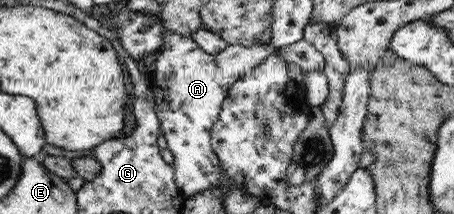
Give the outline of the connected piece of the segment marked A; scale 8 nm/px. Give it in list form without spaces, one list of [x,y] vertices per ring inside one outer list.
[[[164,28],[164,44],[160,46],[155,52],[158,53],[156,56],[156,70],[154,70],[154,75],[152,75],[152,85],[155,86],[156,93],[156,110],[159,113],[160,121],[163,122],[163,134],[168,142],[168,147],[166,149],[167,154],[171,157],[173,162],[173,168],[176,170],[176,183],[184,190],[184,195],[194,195],[202,192],[203,190],[209,189],[214,185],[220,186],[220,159],[218,155],[215,154],[214,147],[211,143],[211,131],[214,129],[215,122],[219,120],[219,113],[223,110],[223,102],[227,98],[228,92],[230,92],[230,88],[235,84],[236,81],[239,80],[240,77],[243,77],[245,74],[248,74],[256,68],[256,66],[260,65],[260,63],[264,60],[267,60],[268,57],[274,53],[276,48],[272,46],[270,43],[268,44],[255,44],[252,46],[242,46],[242,45],[228,45],[222,52],[218,52],[218,54],[208,54],[208,52],[204,52],[202,48],[198,47],[193,38],[191,36],[184,36],[184,34],[174,34],[174,32],[170,32],[168,28]]]

